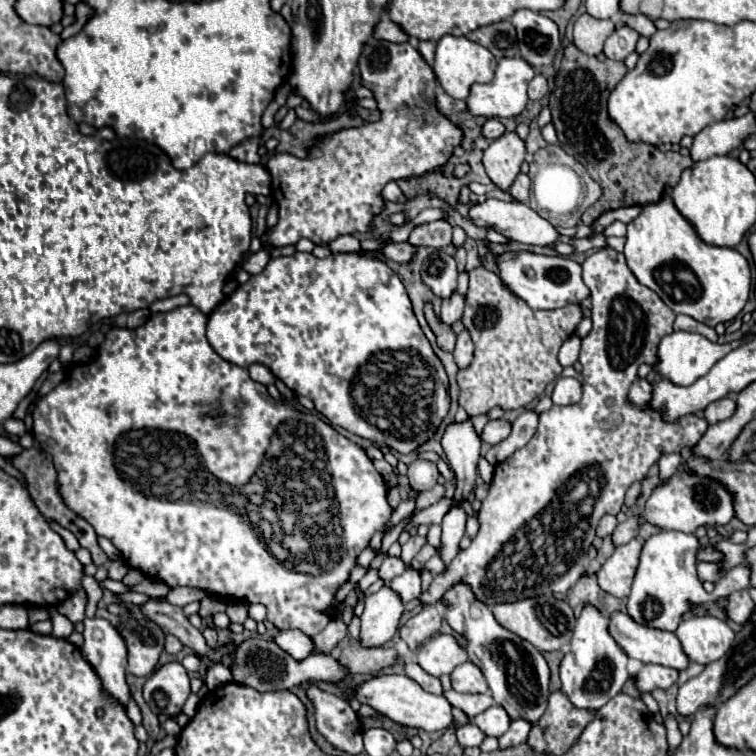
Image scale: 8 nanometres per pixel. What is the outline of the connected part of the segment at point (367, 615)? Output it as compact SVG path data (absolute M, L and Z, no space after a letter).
M387 585L369 595L361 615L361 645L377 647L391 641L397 633L403 611L405 605L401 597Z

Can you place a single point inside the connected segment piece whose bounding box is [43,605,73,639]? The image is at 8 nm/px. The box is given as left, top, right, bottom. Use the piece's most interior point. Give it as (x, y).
(62, 627)

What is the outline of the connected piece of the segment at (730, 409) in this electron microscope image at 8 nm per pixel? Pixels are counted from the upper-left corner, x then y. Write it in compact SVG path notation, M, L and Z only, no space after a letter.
M723 397L721 401L713 401L713 405L709 405L709 409L705 409L705 419L707 419L707 423L725 421L725 419L733 417L735 411L737 411L737 403L731 397Z

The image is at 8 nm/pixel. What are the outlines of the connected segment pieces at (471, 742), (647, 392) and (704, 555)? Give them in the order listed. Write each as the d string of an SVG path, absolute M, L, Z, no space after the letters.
M473 723L457 727L457 741L461 747L479 747L483 739L485 739L485 733L481 733L481 729L477 729L477 725Z
M645 379L633 381L633 385L629 389L629 395L627 395L627 401L635 407L641 407L649 401L649 397L651 397L651 383L645 381Z
M713 543L701 545L699 551L697 551L697 563L701 563L701 561L707 561L707 563L723 563L723 559L725 559L723 553L717 551Z

